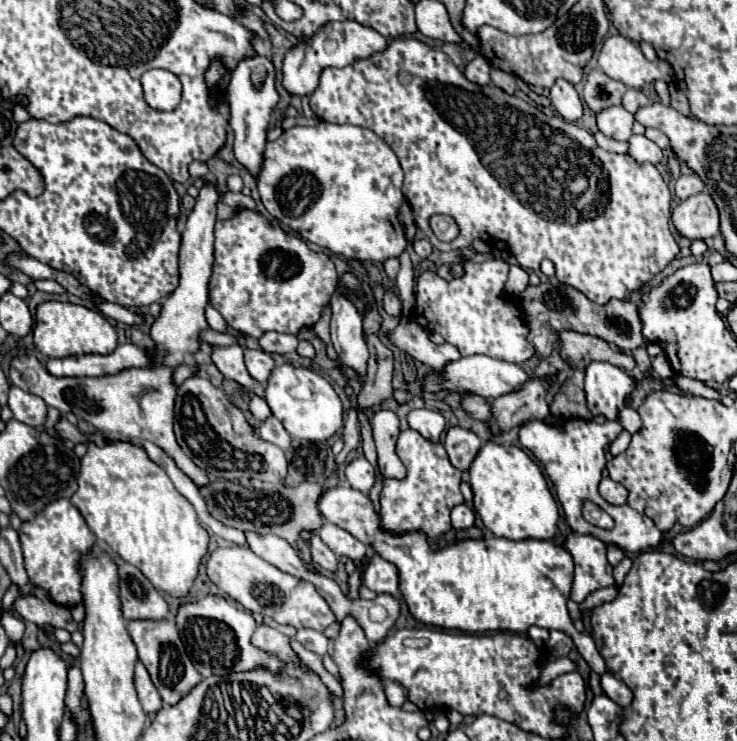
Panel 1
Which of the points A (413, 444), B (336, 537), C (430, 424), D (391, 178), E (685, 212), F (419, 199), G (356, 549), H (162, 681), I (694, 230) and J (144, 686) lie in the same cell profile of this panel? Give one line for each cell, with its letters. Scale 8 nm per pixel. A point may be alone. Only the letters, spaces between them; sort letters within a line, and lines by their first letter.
A
B G
C
D
E I
F
H
J

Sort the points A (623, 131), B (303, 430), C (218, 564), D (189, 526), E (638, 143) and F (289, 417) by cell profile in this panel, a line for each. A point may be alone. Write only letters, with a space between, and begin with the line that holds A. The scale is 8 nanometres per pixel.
A
B F
C
D
E

